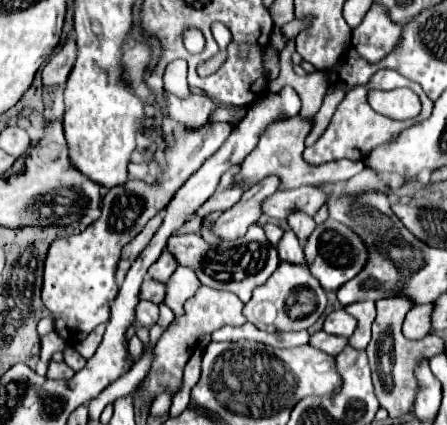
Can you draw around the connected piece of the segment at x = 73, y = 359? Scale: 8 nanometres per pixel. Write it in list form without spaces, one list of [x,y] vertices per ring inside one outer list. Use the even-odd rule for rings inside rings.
[[[68,346],[66,350],[64,350],[64,362],[72,368],[72,370],[80,370],[80,368],[84,368],[84,358],[72,348],[72,346]]]

